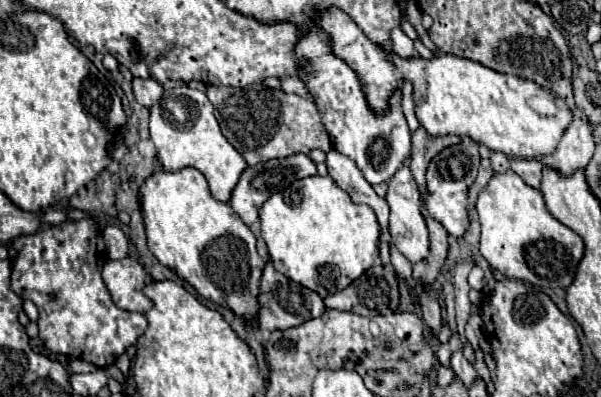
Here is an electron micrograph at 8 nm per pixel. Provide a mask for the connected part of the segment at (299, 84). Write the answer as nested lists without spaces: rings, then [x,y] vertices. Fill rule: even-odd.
[[[285,77],[285,79],[281,79],[281,83],[283,83],[285,93],[297,93],[297,95],[313,101],[313,95],[309,93],[309,89],[305,89],[305,83],[299,77]]]

